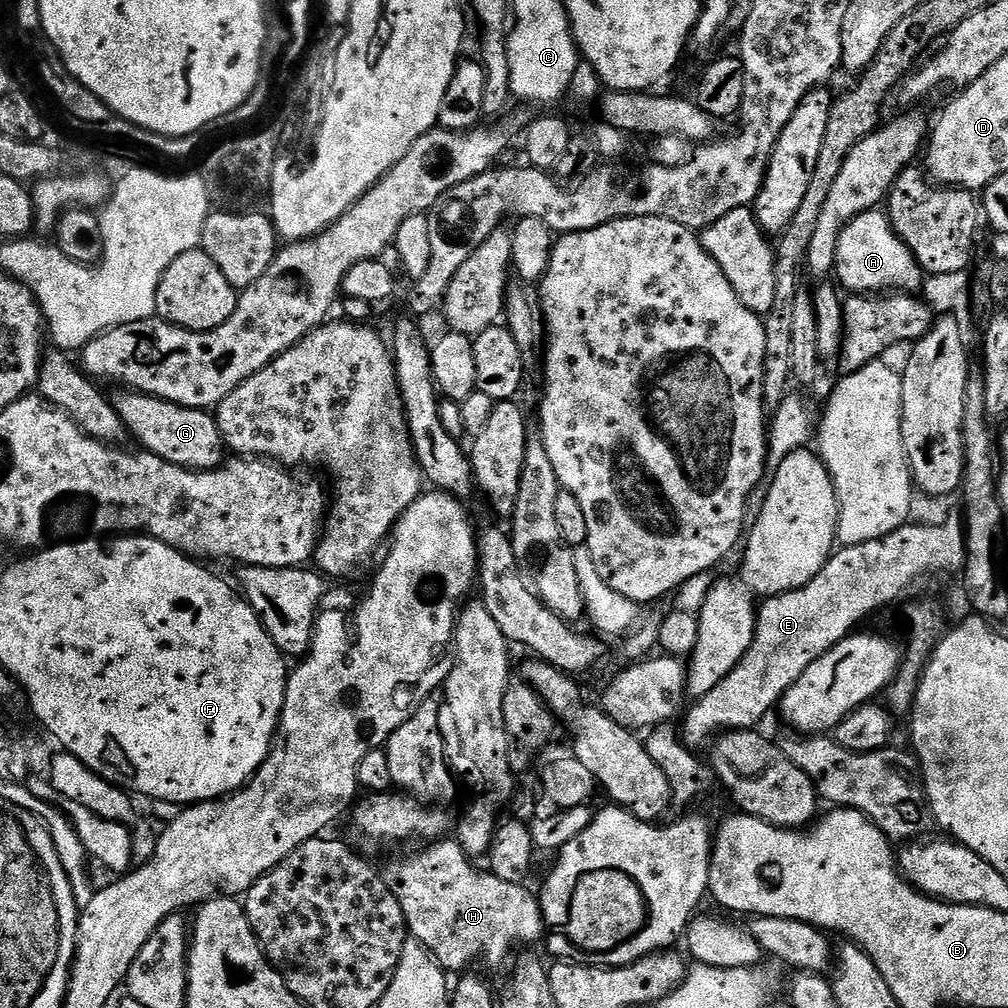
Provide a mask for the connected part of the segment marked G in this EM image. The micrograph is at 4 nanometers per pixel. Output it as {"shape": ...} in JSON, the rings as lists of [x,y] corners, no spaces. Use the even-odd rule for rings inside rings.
{"shape":[[[120,390],[114,396],[114,403],[129,437],[140,443],[145,452],[152,452],[171,464],[183,468],[195,468],[198,472],[208,472],[211,468],[225,463],[226,449],[224,436],[216,425],[215,415],[202,408],[184,408],[157,396],[147,396],[145,392]]]}

